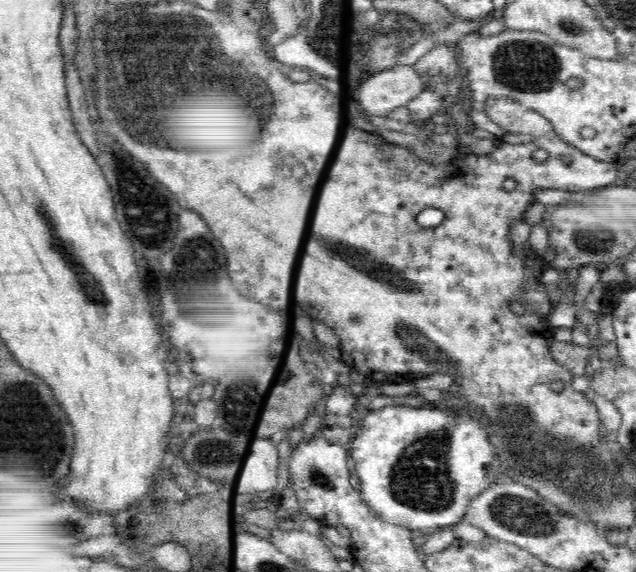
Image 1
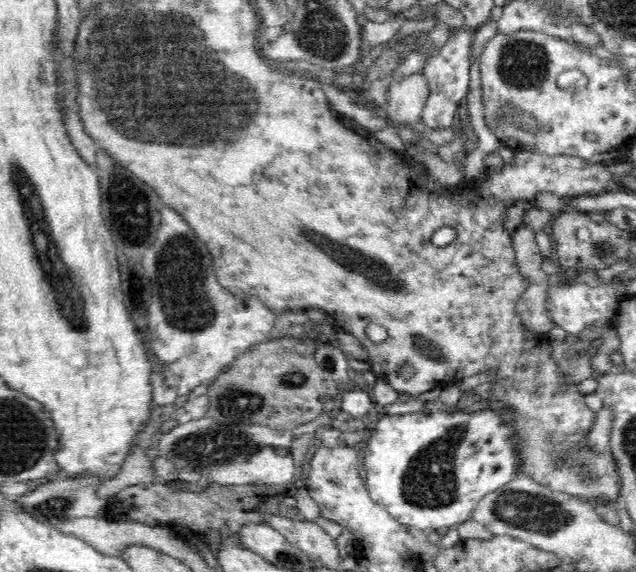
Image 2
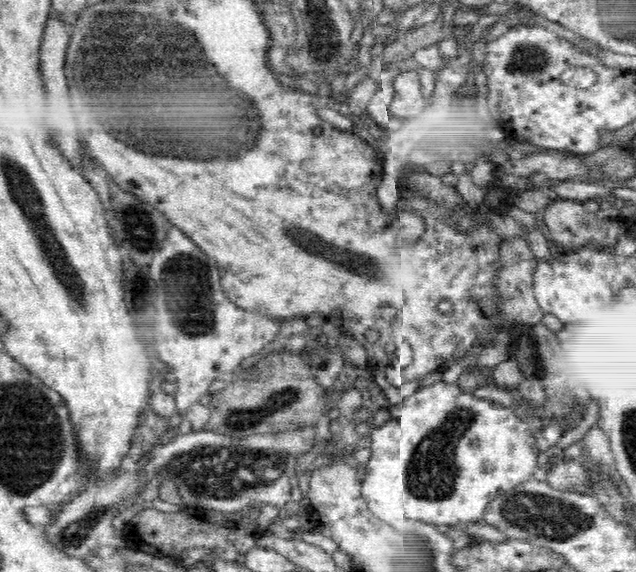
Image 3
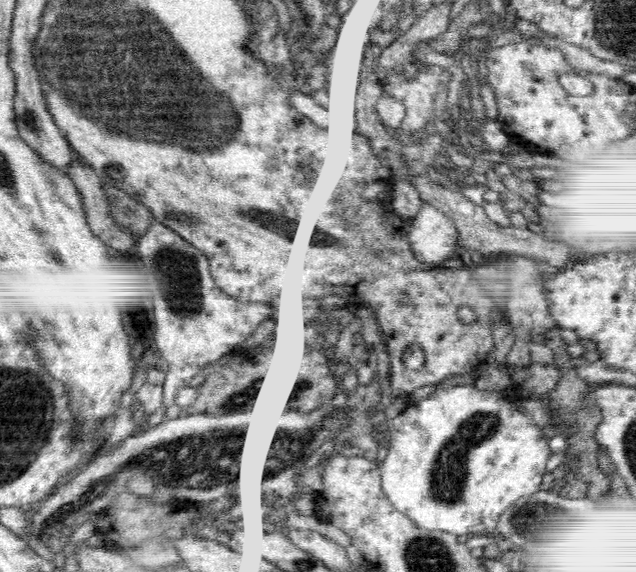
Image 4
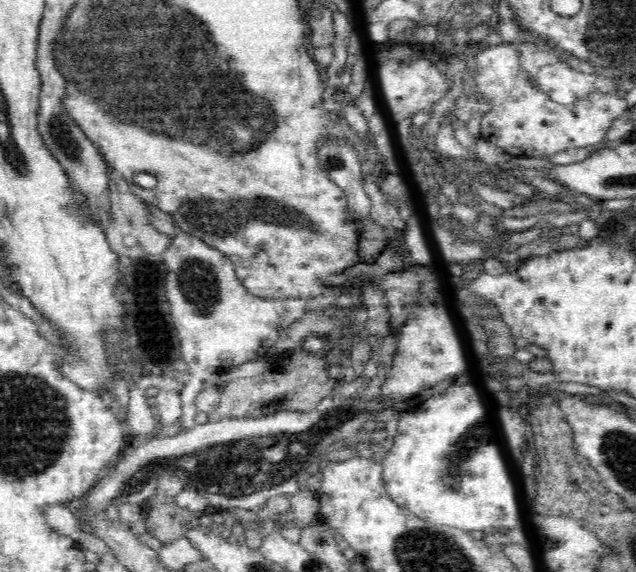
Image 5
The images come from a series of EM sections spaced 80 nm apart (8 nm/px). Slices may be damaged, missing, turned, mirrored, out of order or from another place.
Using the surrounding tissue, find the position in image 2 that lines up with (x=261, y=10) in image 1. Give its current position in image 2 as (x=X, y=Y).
(x=245, y=5)

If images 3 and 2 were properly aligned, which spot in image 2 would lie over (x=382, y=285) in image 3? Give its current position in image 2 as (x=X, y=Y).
(x=387, y=288)

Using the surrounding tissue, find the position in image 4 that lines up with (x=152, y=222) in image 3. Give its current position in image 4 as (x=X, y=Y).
(x=134, y=207)

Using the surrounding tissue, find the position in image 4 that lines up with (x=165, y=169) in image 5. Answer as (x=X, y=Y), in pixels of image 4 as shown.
(x=135, y=166)

